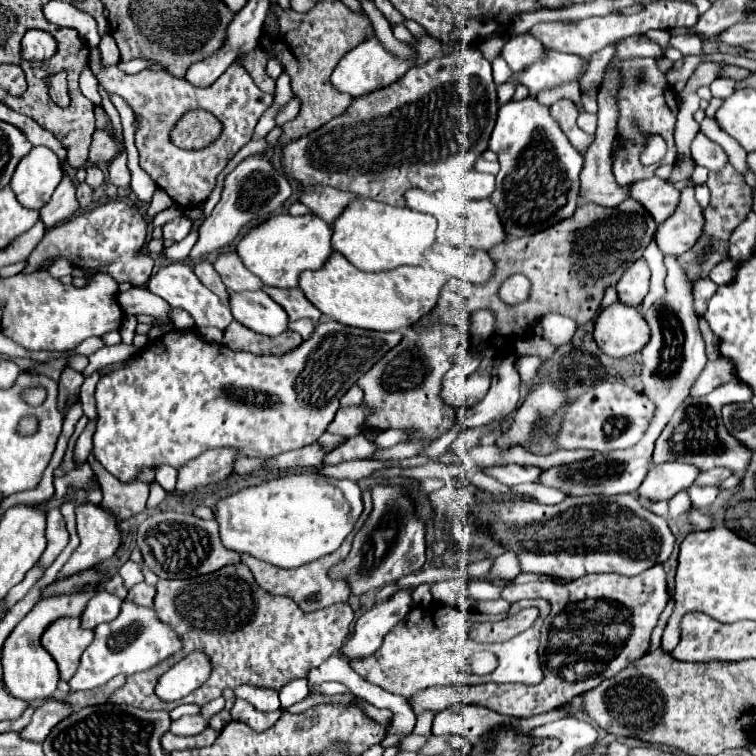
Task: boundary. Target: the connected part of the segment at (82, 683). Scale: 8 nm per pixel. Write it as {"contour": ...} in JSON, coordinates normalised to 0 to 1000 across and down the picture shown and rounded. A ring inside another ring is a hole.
{"contour":[[[163,794],[157,815],[149,823],[136,823],[126,831],[126,844],[120,854],[110,862],[107,878],[99,894],[91,899],[91,907],[97,915],[123,913],[142,905],[155,892],[173,894],[181,889],[192,889],[224,870],[226,865],[231,865],[234,860],[239,860],[237,841],[221,825],[210,823],[202,804],[192,804],[171,794]]]}

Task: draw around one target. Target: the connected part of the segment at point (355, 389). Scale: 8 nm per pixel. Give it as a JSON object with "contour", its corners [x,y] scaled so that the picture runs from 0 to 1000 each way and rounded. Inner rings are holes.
{"contour":[[[464,511],[464,516],[454,524],[454,537],[462,537],[462,534],[478,534],[480,532],[480,516],[475,511]]]}

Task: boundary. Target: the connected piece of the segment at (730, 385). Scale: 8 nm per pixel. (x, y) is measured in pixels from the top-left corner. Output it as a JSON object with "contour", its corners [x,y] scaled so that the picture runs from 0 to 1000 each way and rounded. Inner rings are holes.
{"contour":[[[970,500],[962,508],[948,511],[940,521],[925,524],[925,526],[909,526],[898,542],[893,542],[890,553],[882,558],[877,566],[874,577],[866,585],[866,598],[864,598],[864,614],[874,611],[911,611],[925,616],[927,622],[940,622],[940,619],[964,619],[970,627],[983,627],[988,622],[988,611],[993,611],[996,595],[988,595],[975,579],[970,579],[962,566],[956,563],[956,556],[951,550],[951,534],[962,532],[978,532],[978,529],[991,529],[993,516],[991,511]]]}

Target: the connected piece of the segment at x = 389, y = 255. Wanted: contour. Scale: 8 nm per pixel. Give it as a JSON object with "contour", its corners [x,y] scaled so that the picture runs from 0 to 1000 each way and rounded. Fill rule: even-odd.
{"contour":[[[470,262],[459,278],[440,294],[440,328],[467,352],[485,360],[517,357],[533,349],[557,349],[560,333],[575,323],[578,291],[570,283],[549,280],[538,272],[515,272],[499,265]]]}

